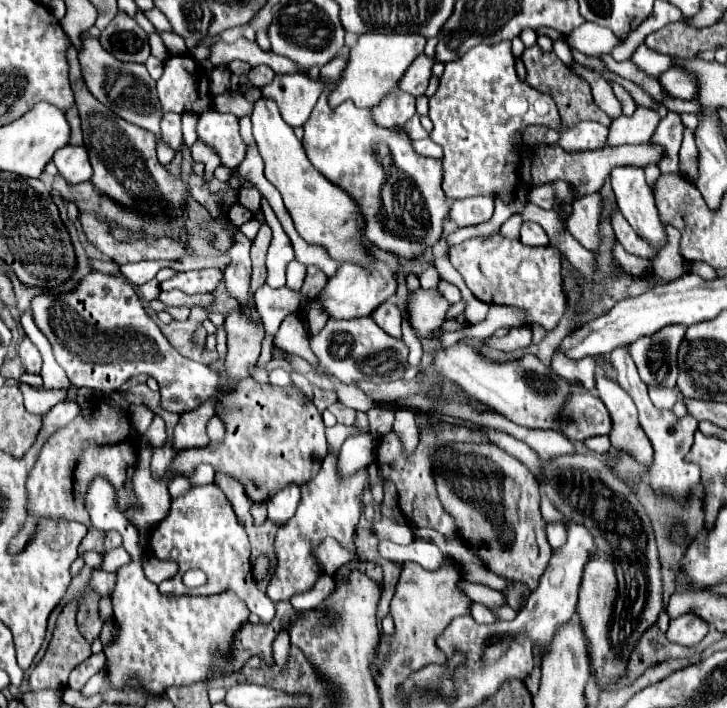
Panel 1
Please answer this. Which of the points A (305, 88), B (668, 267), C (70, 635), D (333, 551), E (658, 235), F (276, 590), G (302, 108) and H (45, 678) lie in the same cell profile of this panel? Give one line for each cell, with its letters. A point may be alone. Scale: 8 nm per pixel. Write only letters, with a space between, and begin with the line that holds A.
A G
B
C H
D
E
F

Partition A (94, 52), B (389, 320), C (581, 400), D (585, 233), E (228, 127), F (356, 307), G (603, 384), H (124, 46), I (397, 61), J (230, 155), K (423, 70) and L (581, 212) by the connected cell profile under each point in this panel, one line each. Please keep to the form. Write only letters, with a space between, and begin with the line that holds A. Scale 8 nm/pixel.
A
B
C
D L
E J
F
G
H
I
K

